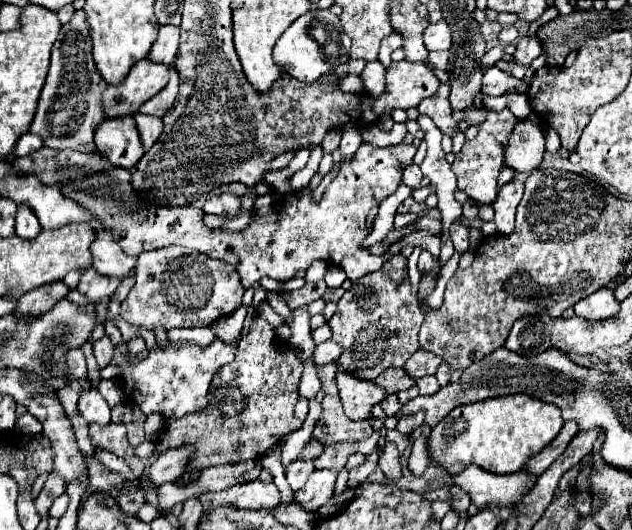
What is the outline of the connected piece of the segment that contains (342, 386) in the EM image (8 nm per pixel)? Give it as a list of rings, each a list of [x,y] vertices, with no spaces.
[[[337,371],[337,387],[339,387],[343,411],[353,421],[371,419],[373,417],[371,409],[387,397],[387,391],[379,389],[379,385],[371,381],[355,379],[345,371]]]

